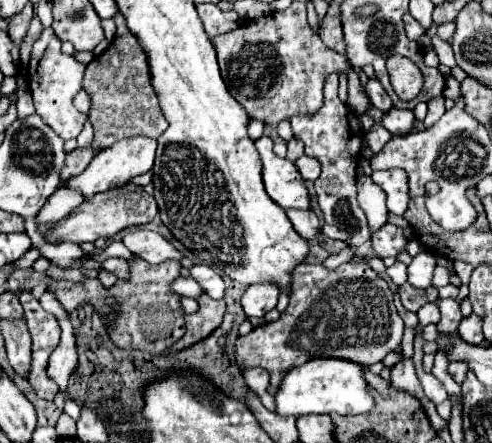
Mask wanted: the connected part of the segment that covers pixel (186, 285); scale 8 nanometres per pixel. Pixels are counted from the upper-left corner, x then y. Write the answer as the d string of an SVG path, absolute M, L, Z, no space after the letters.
M177 277L173 281L173 293L185 295L185 297L199 297L203 291L197 285L197 281L193 281L191 277Z

